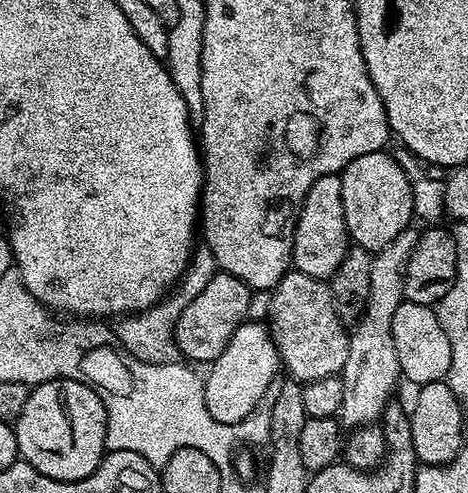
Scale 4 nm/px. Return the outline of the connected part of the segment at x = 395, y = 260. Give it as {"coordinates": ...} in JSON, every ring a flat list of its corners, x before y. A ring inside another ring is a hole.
{"coordinates":[[404,230,400,237,396,237,396,241,374,255,368,305,349,332,348,361,344,361,344,369,340,372,344,385,344,401,340,412,343,428,353,429,364,423,377,424,381,420,382,410,391,402,393,395,390,394,394,386,400,383,396,345,392,341,392,317,396,317,396,309,404,302,402,290,406,280,406,266,418,237,417,230]]}

